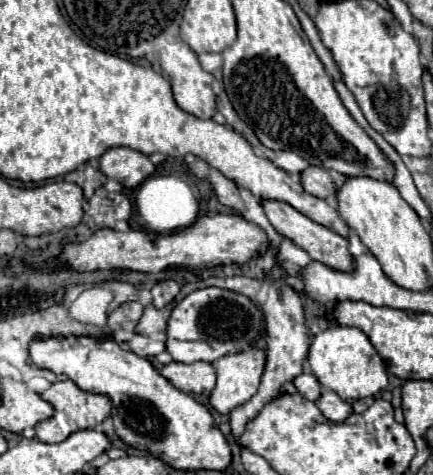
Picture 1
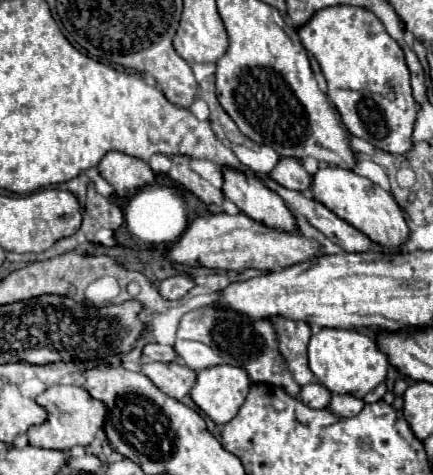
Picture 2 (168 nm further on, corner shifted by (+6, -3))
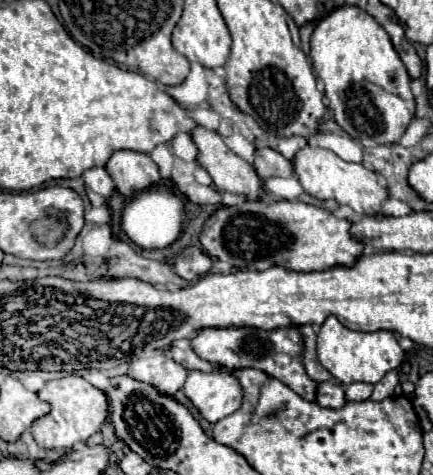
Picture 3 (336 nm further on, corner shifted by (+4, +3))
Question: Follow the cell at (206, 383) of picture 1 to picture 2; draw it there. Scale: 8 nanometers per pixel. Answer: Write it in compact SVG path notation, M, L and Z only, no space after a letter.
M145 362L141 366L141 374L145 374L161 392L165 392L167 396L181 400L183 396L187 396L195 384L195 372L179 362Z

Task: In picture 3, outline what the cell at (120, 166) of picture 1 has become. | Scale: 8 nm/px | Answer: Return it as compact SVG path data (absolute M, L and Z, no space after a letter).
M133 150L113 152L105 170L113 178L117 192L125 198L133 196L133 192L139 192L143 188L149 188L151 184L161 182L159 168L151 160L151 156Z

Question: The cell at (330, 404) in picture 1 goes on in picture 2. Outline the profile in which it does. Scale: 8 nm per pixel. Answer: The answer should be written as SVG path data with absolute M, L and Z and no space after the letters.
M333 394L331 398L331 404L329 404L329 410L339 416L339 418L349 418L349 416L355 416L363 410L365 402L357 396L351 396L351 394Z

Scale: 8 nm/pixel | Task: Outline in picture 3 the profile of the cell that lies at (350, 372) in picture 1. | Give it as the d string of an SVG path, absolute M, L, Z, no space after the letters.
M329 316L319 334L317 334L317 358L319 364L331 372L331 376L341 384L353 382L369 382L377 384L389 370L395 370L403 362L403 350L397 344L393 332L377 330L377 332L355 332L345 328L335 316Z

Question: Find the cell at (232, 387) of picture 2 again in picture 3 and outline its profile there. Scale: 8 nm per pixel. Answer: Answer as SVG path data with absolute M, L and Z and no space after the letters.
M213 366L211 372L189 372L183 392L201 416L213 424L237 412L243 404L243 388L233 370L225 366Z

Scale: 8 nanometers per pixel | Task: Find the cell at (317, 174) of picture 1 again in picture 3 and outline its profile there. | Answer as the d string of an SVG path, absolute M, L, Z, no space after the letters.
M257 148L255 162L253 162L257 174L261 178L279 178L279 176L295 176L293 162L287 160L283 154L279 154L273 148Z

